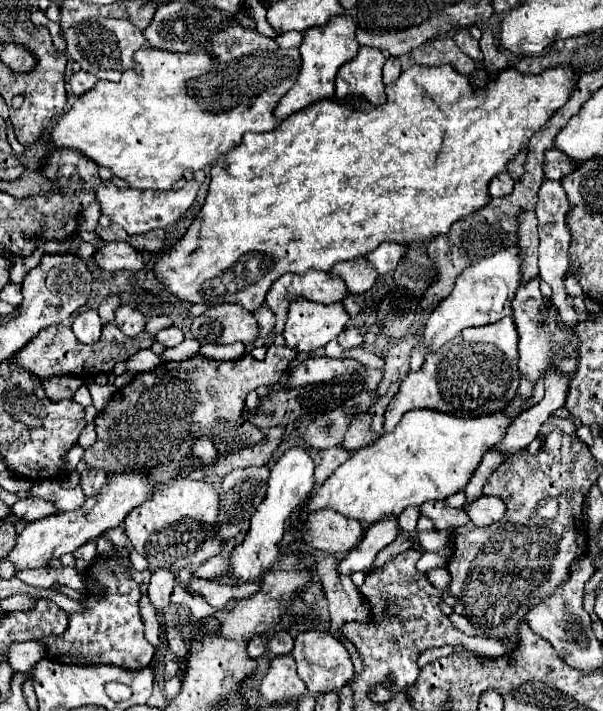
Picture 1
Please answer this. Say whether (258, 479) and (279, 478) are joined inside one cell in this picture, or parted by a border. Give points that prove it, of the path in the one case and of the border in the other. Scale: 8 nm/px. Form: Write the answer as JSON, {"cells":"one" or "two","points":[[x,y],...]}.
{"cells":"two","points":[[246,533],[250,527],[250,518],[253,517],[254,512],[257,512],[258,506],[265,500],[268,487],[268,480],[270,477],[270,465]]}

